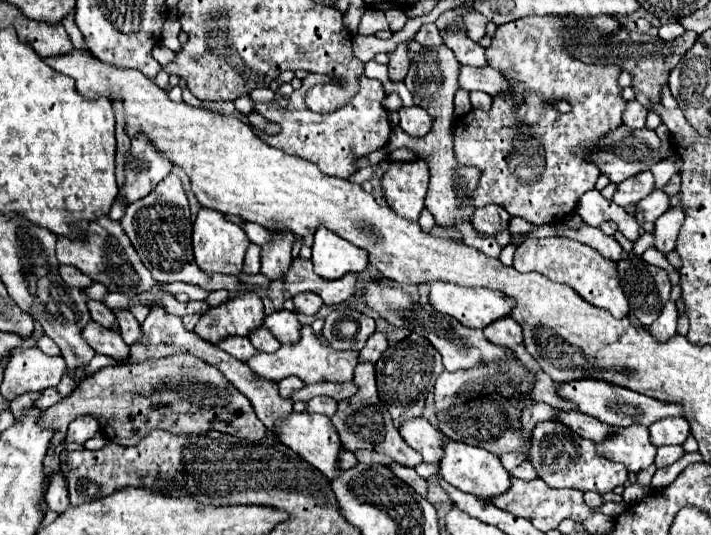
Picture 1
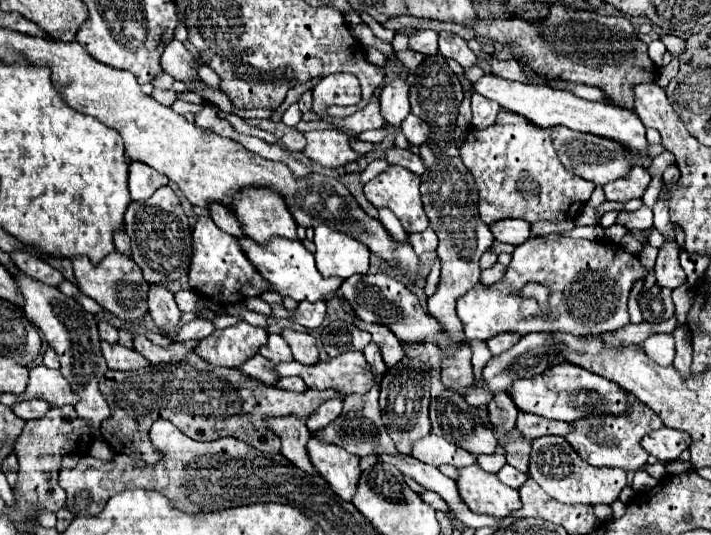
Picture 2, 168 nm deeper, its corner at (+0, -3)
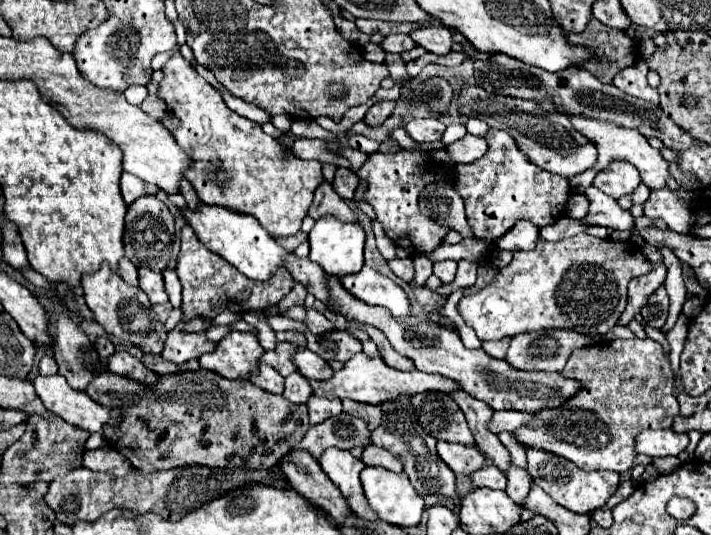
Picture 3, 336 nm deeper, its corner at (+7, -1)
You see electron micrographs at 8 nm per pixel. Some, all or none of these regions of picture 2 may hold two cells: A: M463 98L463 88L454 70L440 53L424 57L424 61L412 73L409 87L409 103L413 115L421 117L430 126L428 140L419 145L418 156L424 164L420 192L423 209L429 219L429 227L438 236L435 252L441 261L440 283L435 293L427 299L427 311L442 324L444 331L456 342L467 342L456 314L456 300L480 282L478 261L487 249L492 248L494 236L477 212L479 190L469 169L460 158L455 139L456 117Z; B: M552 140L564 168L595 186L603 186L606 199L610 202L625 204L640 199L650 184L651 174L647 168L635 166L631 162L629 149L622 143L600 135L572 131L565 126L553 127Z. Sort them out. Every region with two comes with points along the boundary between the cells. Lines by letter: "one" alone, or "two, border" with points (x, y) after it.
A: one
B: two, border (635, 166), (621, 178), (602, 185)

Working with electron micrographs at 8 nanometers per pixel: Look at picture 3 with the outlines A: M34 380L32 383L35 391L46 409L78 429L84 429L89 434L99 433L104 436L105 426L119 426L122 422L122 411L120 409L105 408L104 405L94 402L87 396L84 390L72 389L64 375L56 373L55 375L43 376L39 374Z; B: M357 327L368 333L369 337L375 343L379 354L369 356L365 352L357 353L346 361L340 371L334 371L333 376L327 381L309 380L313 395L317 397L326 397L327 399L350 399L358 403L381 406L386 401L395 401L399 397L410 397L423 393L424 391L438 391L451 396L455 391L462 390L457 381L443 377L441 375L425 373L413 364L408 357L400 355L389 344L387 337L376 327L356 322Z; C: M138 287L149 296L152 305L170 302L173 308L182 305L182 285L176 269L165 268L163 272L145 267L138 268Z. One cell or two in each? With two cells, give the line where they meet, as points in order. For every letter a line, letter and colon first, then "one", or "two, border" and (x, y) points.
A: one
B: two, border (379, 353), (379, 356), (394, 368), (405, 371), (415, 368)
C: two, border (162, 272), (163, 286), (168, 301)

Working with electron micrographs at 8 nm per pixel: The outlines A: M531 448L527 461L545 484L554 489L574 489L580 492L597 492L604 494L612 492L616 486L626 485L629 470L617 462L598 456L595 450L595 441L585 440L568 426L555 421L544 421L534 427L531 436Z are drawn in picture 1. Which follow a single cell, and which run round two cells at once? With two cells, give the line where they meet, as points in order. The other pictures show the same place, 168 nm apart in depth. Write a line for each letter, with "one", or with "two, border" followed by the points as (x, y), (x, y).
A: one

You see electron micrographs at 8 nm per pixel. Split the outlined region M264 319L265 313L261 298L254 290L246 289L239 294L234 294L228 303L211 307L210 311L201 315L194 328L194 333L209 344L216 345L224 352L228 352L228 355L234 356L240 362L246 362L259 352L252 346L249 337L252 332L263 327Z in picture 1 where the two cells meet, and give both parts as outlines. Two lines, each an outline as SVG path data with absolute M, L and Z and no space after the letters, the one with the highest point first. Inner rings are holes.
M252 289L234 294L228 303L211 307L201 315L196 323L194 333L209 344L241 336L249 338L252 332L263 327L265 319L261 298Z
M241 336L224 339L215 345L224 350L224 352L228 352L228 355L240 360L240 362L246 362L259 352L259 350L252 346L249 338Z

